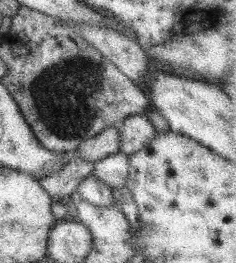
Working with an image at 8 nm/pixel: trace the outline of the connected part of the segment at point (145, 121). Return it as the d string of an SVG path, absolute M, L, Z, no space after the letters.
M145 114L133 115L124 118L123 122L117 124L119 128L119 151L131 156L147 145L153 139L157 130L154 130L151 119Z

